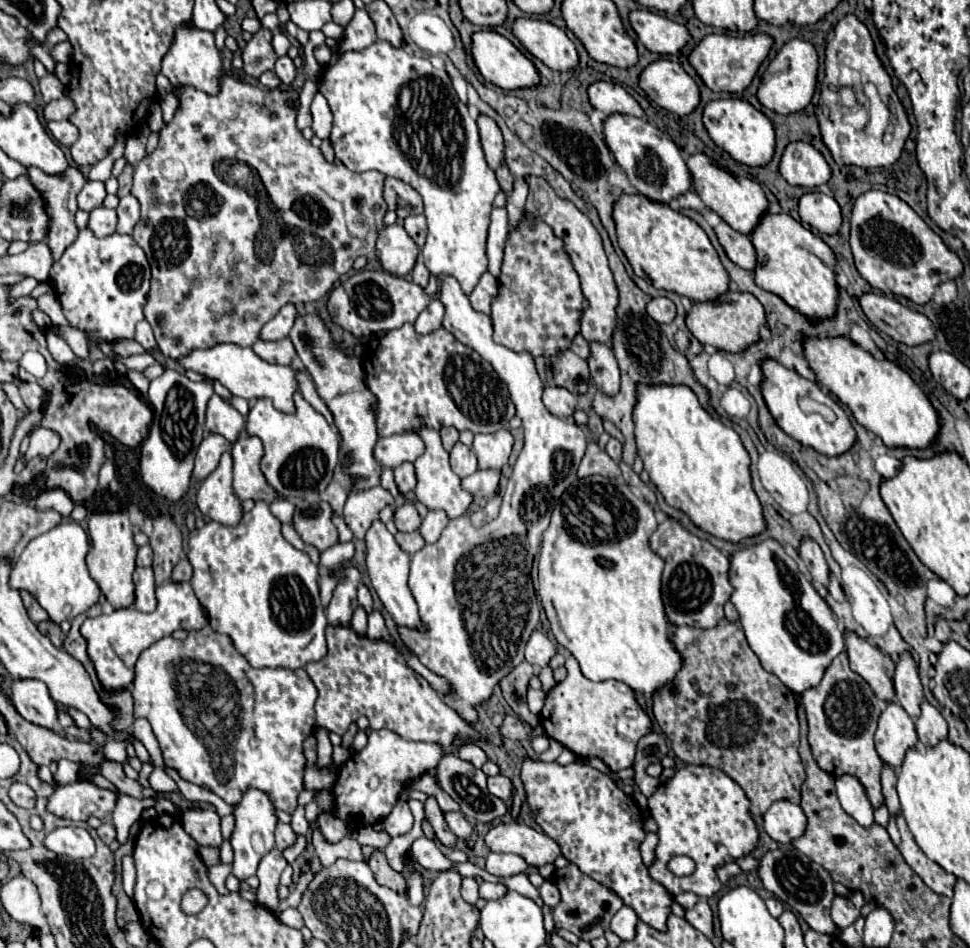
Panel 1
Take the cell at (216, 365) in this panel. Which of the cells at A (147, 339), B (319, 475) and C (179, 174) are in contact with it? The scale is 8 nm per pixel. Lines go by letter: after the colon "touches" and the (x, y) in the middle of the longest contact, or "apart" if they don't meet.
A: apart
B: touches (274, 405)
C: touches (213, 347)

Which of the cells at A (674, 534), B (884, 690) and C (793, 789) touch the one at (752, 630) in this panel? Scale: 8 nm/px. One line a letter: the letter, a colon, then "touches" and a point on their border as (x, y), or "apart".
A: touches (729, 579)
B: touches (844, 639)
C: touches (760, 660)

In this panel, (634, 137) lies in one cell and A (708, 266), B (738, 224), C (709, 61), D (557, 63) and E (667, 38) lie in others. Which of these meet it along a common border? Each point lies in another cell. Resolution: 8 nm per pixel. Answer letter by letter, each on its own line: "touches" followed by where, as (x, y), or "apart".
A: touches (649, 197)
B: touches (689, 173)
C: apart
D: apart
E: apart

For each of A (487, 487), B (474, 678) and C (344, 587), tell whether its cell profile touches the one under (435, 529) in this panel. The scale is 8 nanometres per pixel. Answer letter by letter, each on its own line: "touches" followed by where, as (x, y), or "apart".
A: apart
B: touches (440, 534)
C: apart

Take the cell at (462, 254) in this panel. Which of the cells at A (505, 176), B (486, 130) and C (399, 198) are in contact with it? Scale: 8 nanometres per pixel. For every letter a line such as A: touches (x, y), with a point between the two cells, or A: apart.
A: touches (497, 180)
B: touches (482, 147)
C: touches (412, 187)

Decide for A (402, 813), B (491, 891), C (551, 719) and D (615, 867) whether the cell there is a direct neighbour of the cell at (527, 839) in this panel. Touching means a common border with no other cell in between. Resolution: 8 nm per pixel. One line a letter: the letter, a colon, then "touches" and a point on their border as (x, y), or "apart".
A: apart
B: apart
C: apart
D: touches (553, 839)

